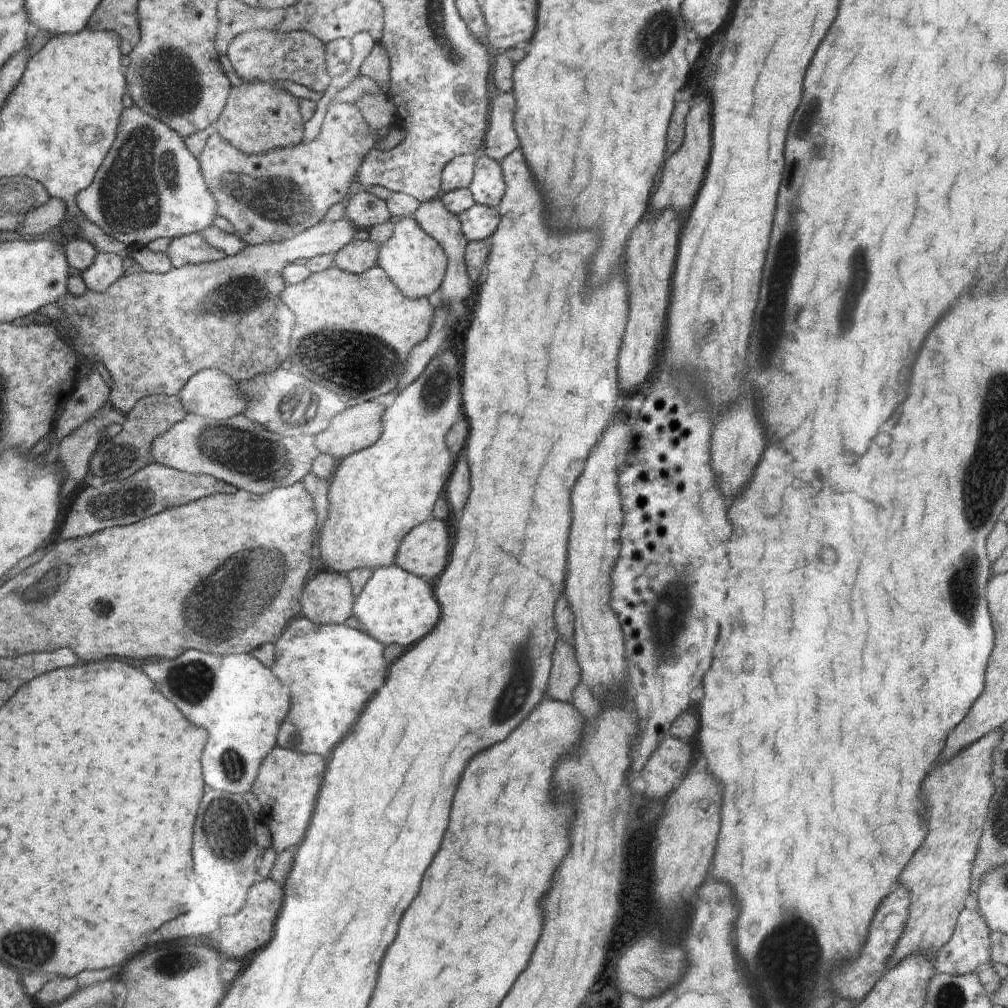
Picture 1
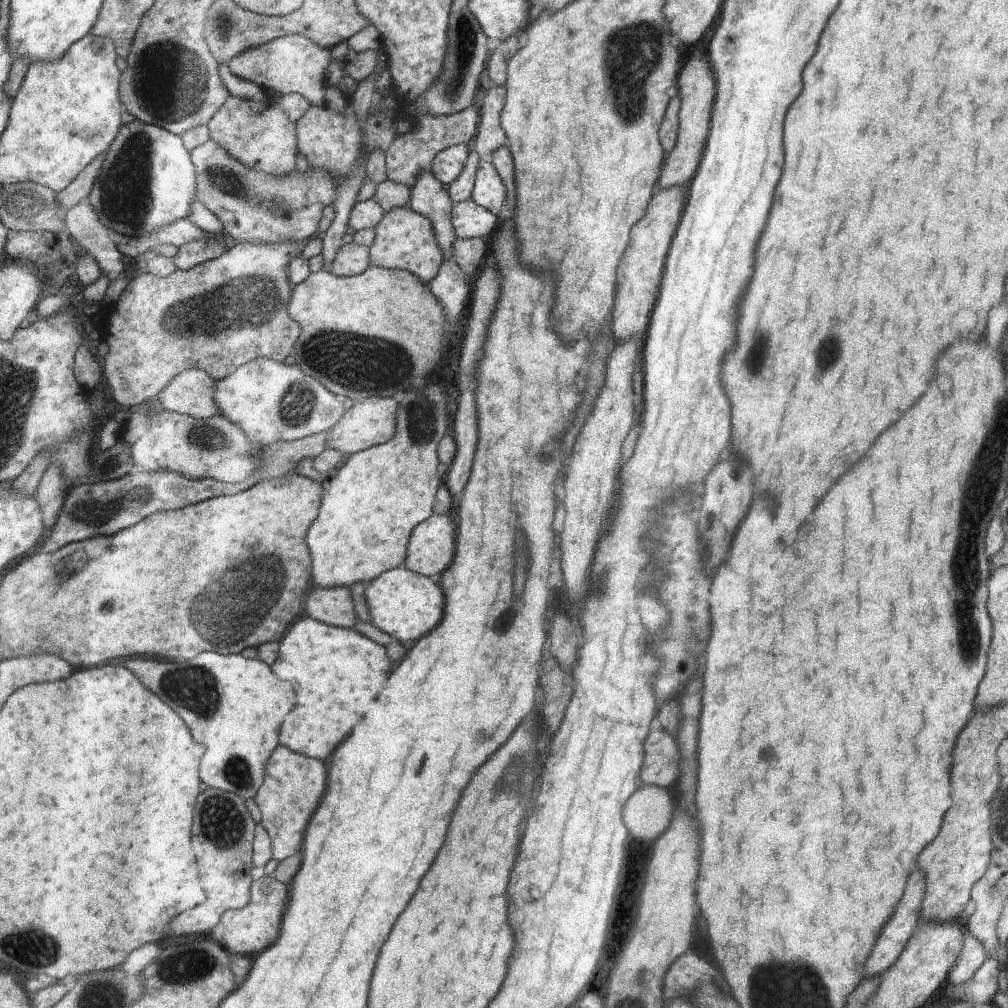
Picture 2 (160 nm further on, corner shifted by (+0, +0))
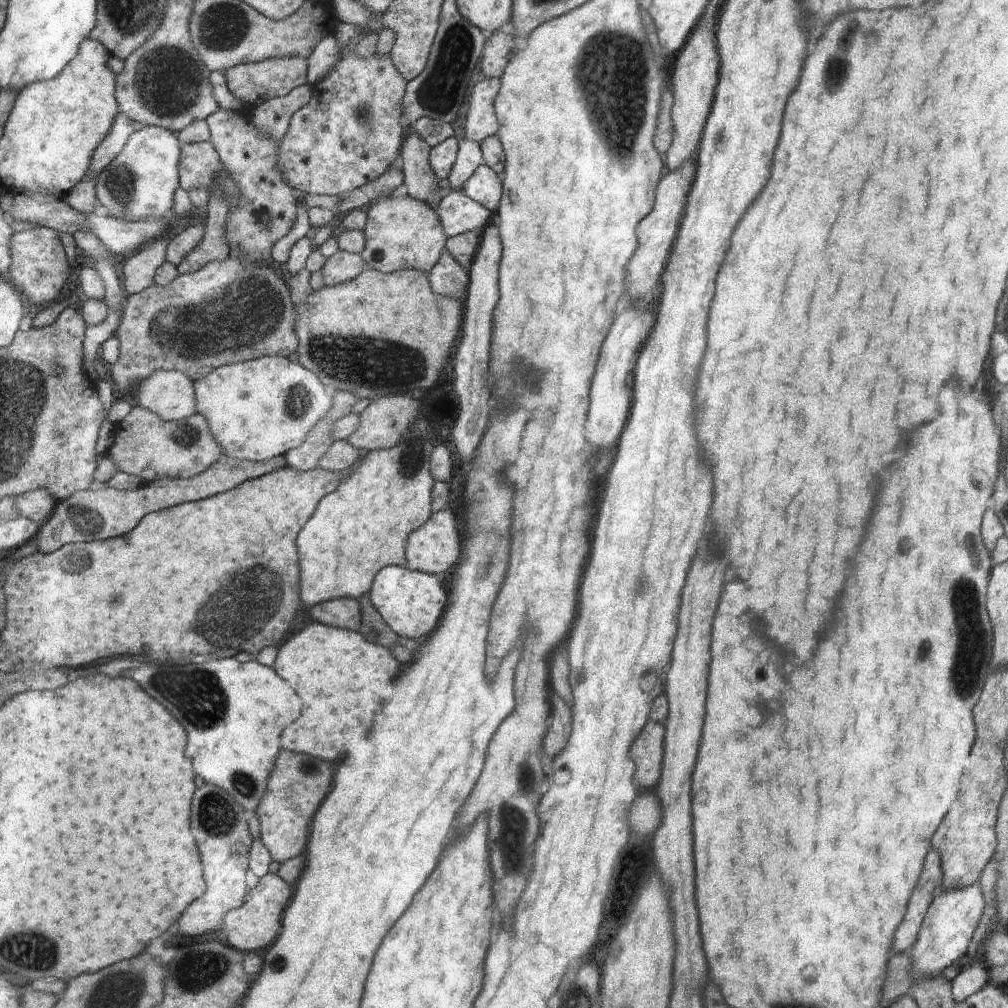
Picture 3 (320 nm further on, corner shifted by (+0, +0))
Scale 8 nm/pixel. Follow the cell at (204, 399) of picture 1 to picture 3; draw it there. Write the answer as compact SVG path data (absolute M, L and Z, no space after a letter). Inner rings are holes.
M156 371L150 378L137 384L132 396L138 407L152 411L162 420L180 422L197 412L193 382L194 380L180 371Z

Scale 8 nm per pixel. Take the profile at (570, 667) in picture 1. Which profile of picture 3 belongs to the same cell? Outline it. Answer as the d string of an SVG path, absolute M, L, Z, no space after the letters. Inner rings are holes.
M556 692L553 696L553 703L553 722L550 723L545 738L546 754L548 754L550 761L554 760L566 748L571 735L571 722L573 721L570 706Z

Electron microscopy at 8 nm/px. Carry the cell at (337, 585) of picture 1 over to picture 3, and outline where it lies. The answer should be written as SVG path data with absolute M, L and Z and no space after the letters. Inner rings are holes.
M350 597L332 599L320 603L310 609L310 614L316 622L329 627L340 627L349 631L359 632L360 602Z

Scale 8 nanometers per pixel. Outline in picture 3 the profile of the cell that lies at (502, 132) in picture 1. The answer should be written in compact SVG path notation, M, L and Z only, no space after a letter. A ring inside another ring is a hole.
M484 77L471 88L466 112L465 136L478 144L496 135L500 121L496 115L496 98L502 88L498 77Z

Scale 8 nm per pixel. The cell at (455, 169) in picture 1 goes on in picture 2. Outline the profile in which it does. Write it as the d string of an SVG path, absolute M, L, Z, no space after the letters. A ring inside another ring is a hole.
M452 145L441 150L431 164L431 171L442 184L450 184L461 174L469 155L466 145Z

